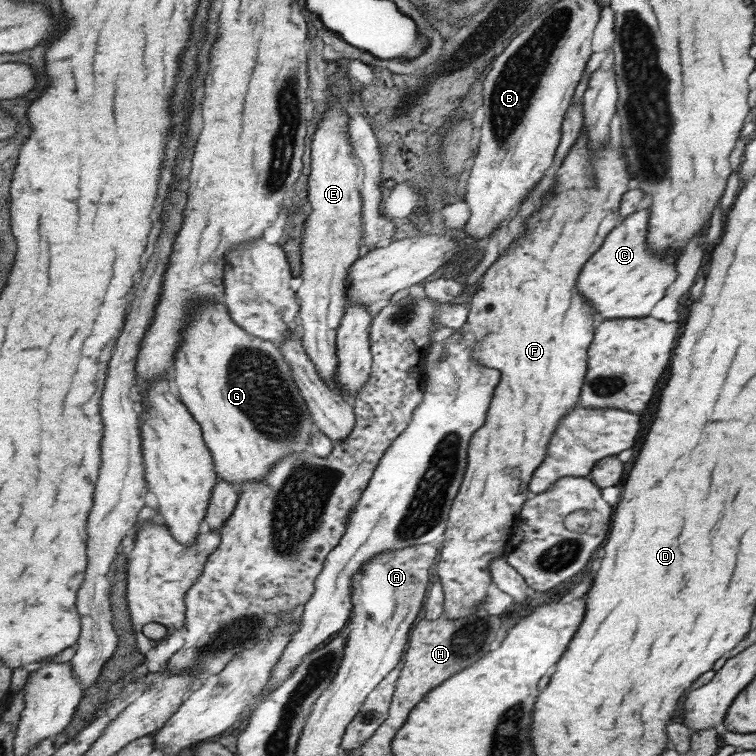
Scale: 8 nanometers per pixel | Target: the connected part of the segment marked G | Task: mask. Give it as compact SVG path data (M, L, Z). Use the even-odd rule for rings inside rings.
M213 302L211 304L205 304L199 310L199 314L195 314L193 322L187 324L186 330L183 330L183 342L181 342L177 357L175 358L174 373L174 389L177 396L186 403L190 408L191 414L194 414L194 417L201 424L206 444L210 447L210 452L214 455L214 464L216 465L218 476L228 484L241 488L247 483L263 483L269 477L274 466L278 465L284 459L287 459L288 456L296 453L311 452L311 438L317 436L317 433L320 432L307 406L307 401L305 401L299 385L295 382L294 370L291 369L291 363L287 361L285 355L282 353L281 347L274 341L263 340L263 338L249 334L242 326L235 324L231 320L231 316L229 316L229 310L223 304L213 304Z

